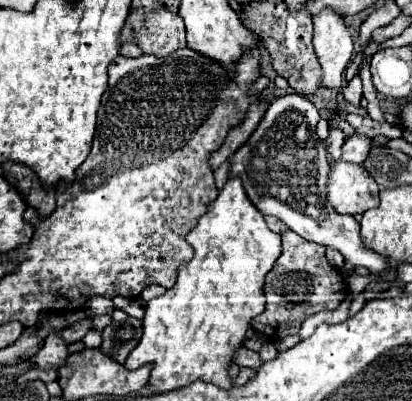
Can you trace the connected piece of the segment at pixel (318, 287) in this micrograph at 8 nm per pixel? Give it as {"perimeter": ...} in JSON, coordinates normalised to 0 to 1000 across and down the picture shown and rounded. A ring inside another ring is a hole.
{"perimeter":[[[646,539],[646,559],[655,574],[684,589],[684,633],[670,648],[655,683],[646,683],[641,703],[641,738],[646,738],[646,773],[612,798],[612,818],[650,843],[689,843],[704,833],[723,833],[728,808],[777,773],[811,773],[840,743],[840,708],[835,693],[816,668],[801,663],[786,633],[786,613],[757,613],[757,603],[738,599],[704,569],[680,579],[680,549]]]}

